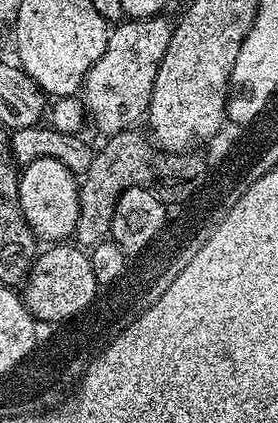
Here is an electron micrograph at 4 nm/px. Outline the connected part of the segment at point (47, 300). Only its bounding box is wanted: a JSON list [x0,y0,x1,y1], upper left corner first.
[21,245,100,325]

